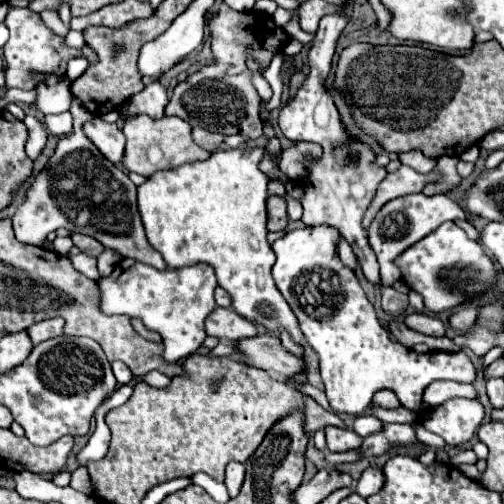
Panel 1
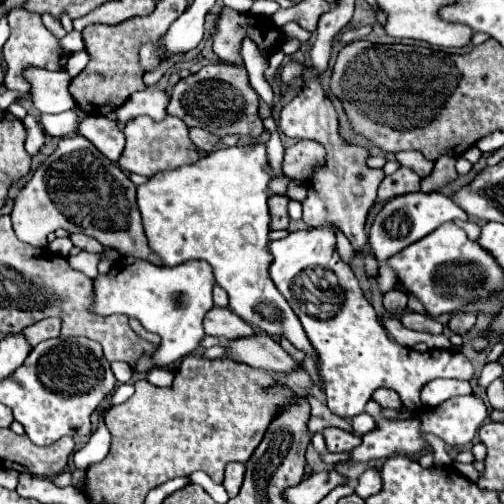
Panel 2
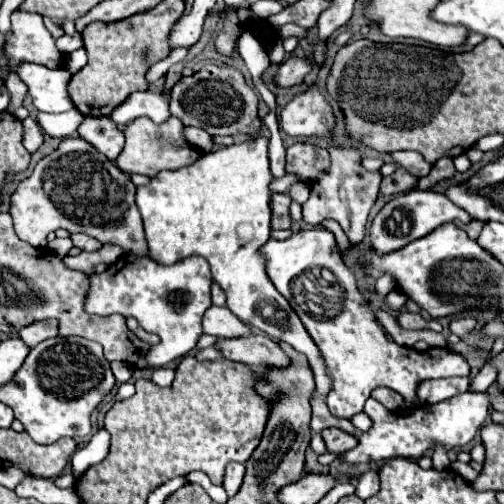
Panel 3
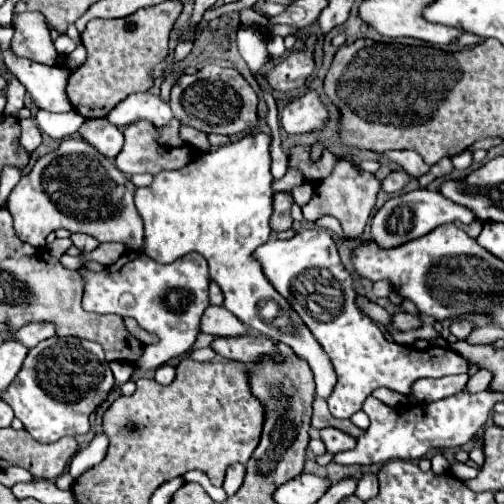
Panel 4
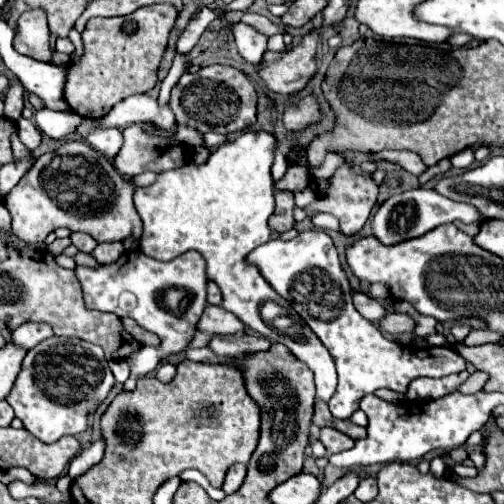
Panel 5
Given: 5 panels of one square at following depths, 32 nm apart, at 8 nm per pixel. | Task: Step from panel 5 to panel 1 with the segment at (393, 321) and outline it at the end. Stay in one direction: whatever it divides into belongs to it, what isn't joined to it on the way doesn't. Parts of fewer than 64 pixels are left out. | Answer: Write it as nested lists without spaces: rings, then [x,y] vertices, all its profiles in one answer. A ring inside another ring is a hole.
[[[406,314],[404,316],[404,324],[416,332],[422,332],[422,334],[430,334],[430,336],[444,336],[446,332],[446,326],[434,318],[434,316],[426,316],[426,314]]]

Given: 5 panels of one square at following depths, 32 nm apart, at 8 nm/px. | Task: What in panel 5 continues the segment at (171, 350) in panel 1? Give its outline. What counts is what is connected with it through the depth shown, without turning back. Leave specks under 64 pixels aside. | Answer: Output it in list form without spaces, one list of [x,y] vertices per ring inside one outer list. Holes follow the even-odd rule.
[[[138,250],[122,252],[118,262],[112,264],[100,264],[98,268],[90,266],[76,266],[74,268],[82,290],[84,290],[84,302],[88,308],[96,308],[102,312],[114,312],[116,316],[134,318],[142,328],[154,332],[160,336],[162,344],[158,347],[142,346],[131,356],[126,358],[130,366],[130,378],[124,382],[124,388],[132,390],[134,382],[140,376],[146,376],[156,370],[158,362],[166,354],[176,354],[188,346],[188,342],[194,336],[196,322],[202,316],[202,310],[206,308],[206,282],[204,276],[204,258],[190,250],[180,254],[178,258],[170,262],[160,262],[156,258],[150,258]],[[170,288],[182,290],[182,300],[178,302],[178,308],[168,308],[164,302],[164,296]]]

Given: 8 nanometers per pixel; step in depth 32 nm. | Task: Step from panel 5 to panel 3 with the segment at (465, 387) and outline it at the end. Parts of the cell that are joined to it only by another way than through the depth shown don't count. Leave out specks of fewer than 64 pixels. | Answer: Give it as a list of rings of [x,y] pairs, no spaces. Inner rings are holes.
[[[484,366],[484,368],[472,378],[470,390],[472,390],[472,392],[486,392],[488,386],[494,382],[494,378],[496,378],[496,368],[486,368],[486,366]]]

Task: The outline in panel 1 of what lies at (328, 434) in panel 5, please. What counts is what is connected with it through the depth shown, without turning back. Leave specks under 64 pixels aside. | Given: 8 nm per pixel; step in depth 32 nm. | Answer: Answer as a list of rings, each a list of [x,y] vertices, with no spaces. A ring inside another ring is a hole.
[[[328,426],[324,432],[326,432],[326,446],[330,452],[356,450],[362,444],[362,436],[358,436],[354,430],[342,430],[342,428]]]

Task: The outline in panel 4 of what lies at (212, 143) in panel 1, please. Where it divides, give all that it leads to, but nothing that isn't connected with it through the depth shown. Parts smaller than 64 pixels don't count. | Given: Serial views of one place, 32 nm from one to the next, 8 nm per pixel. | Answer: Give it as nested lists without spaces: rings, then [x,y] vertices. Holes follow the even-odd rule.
[[[180,126],[180,138],[182,138],[186,144],[190,144],[190,146],[194,146],[194,148],[198,148],[198,150],[204,150],[204,152],[210,150],[210,144],[208,144],[204,132],[198,132],[198,130],[188,128],[188,126]]]

